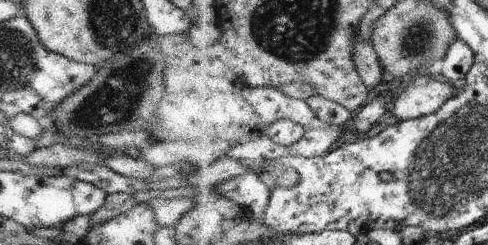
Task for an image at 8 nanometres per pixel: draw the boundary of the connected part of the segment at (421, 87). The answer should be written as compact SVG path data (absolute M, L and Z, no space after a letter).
M418 80L394 102L393 116L400 121L416 119L437 112L459 88L451 81Z

